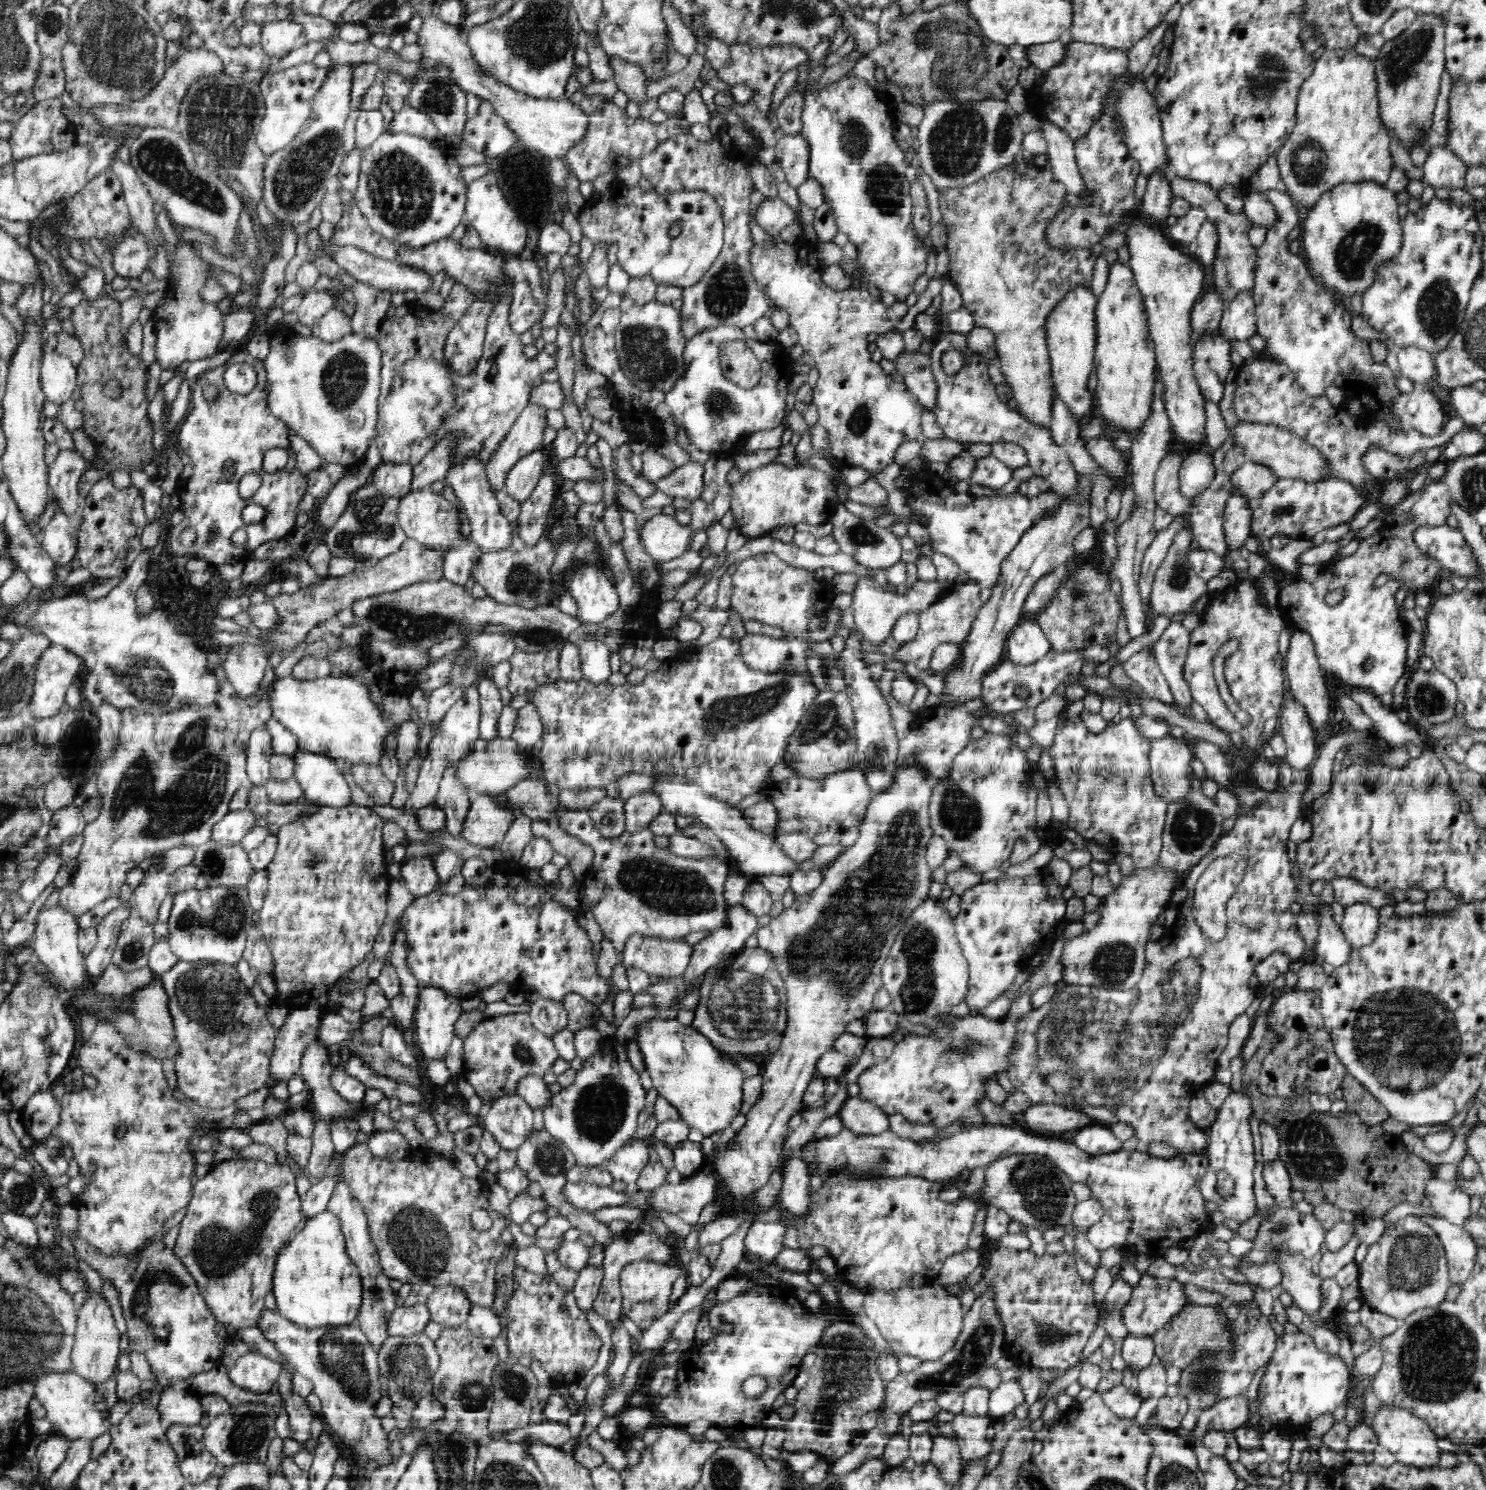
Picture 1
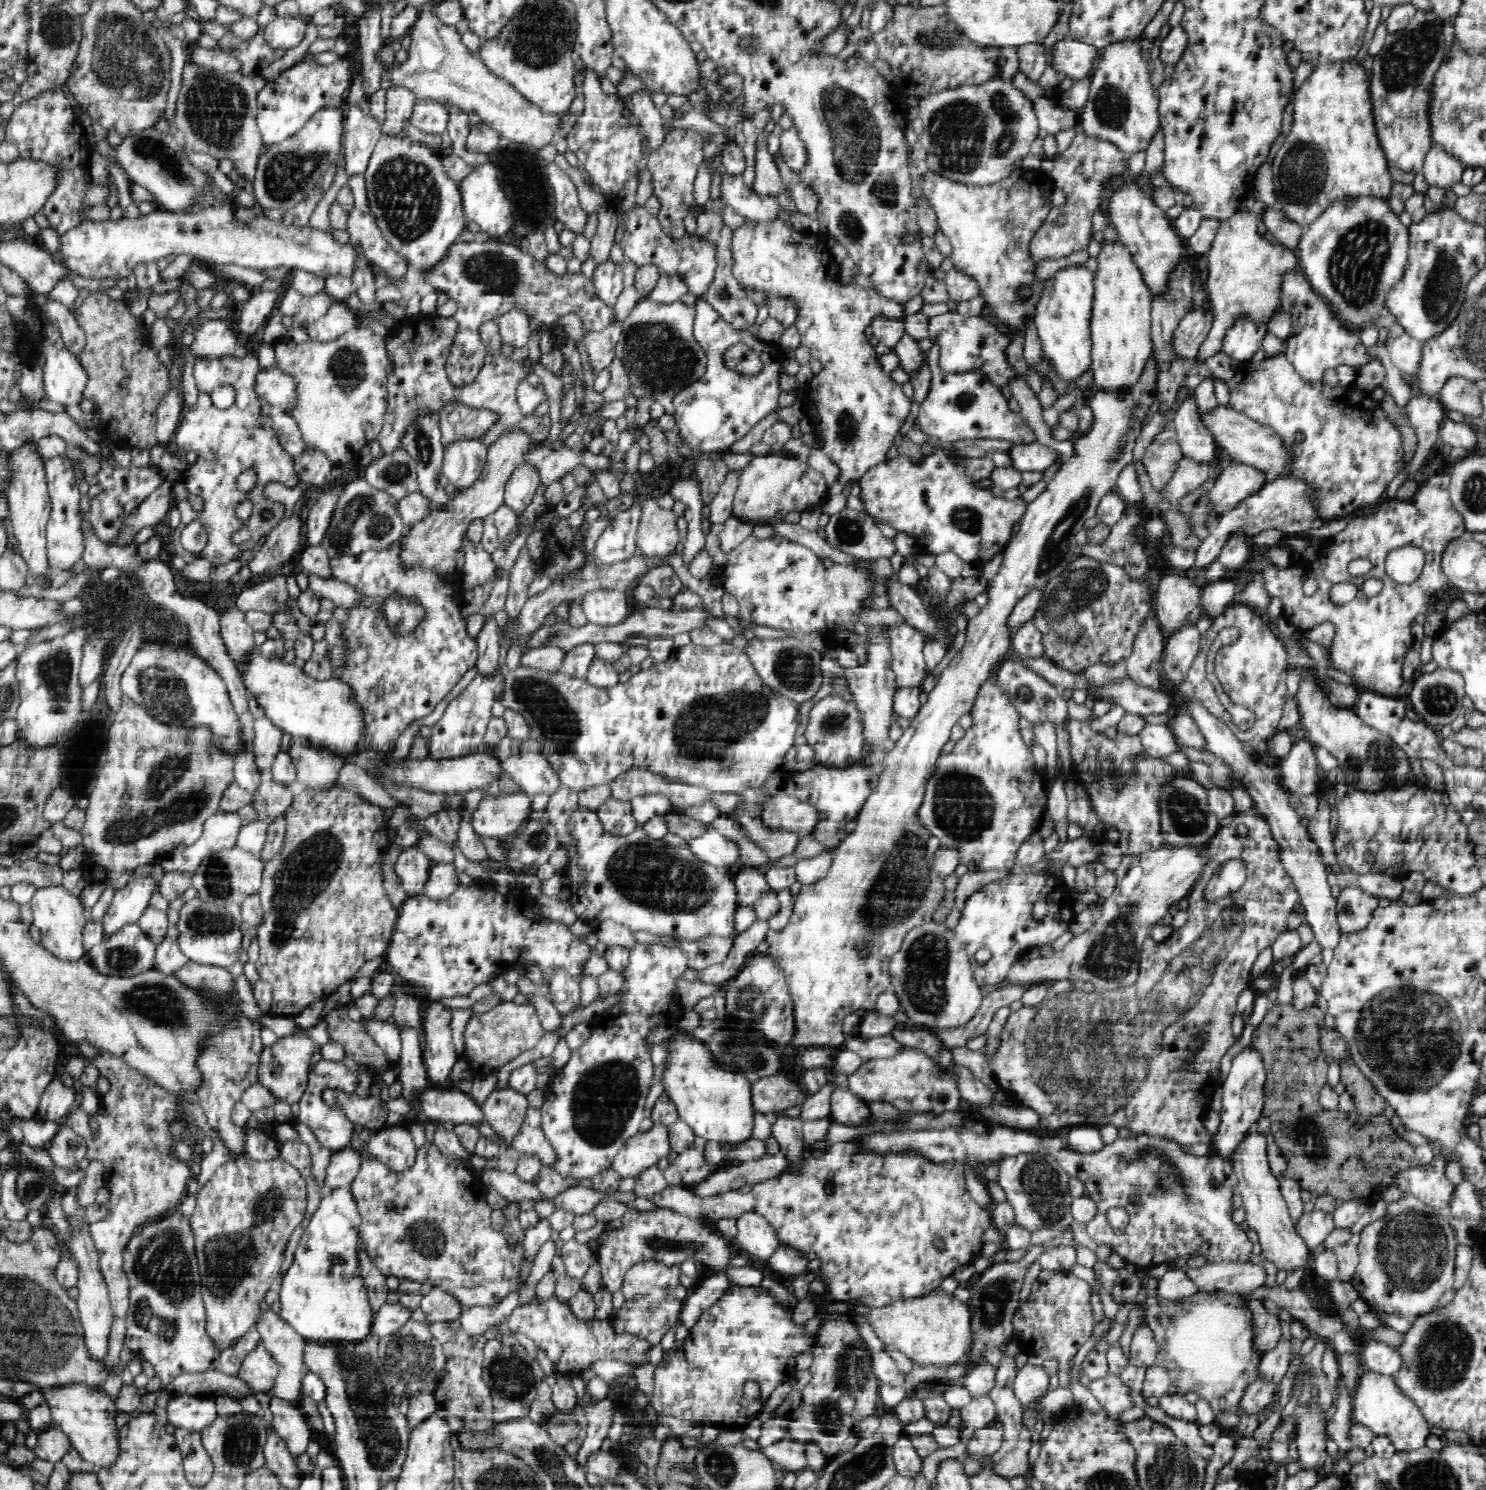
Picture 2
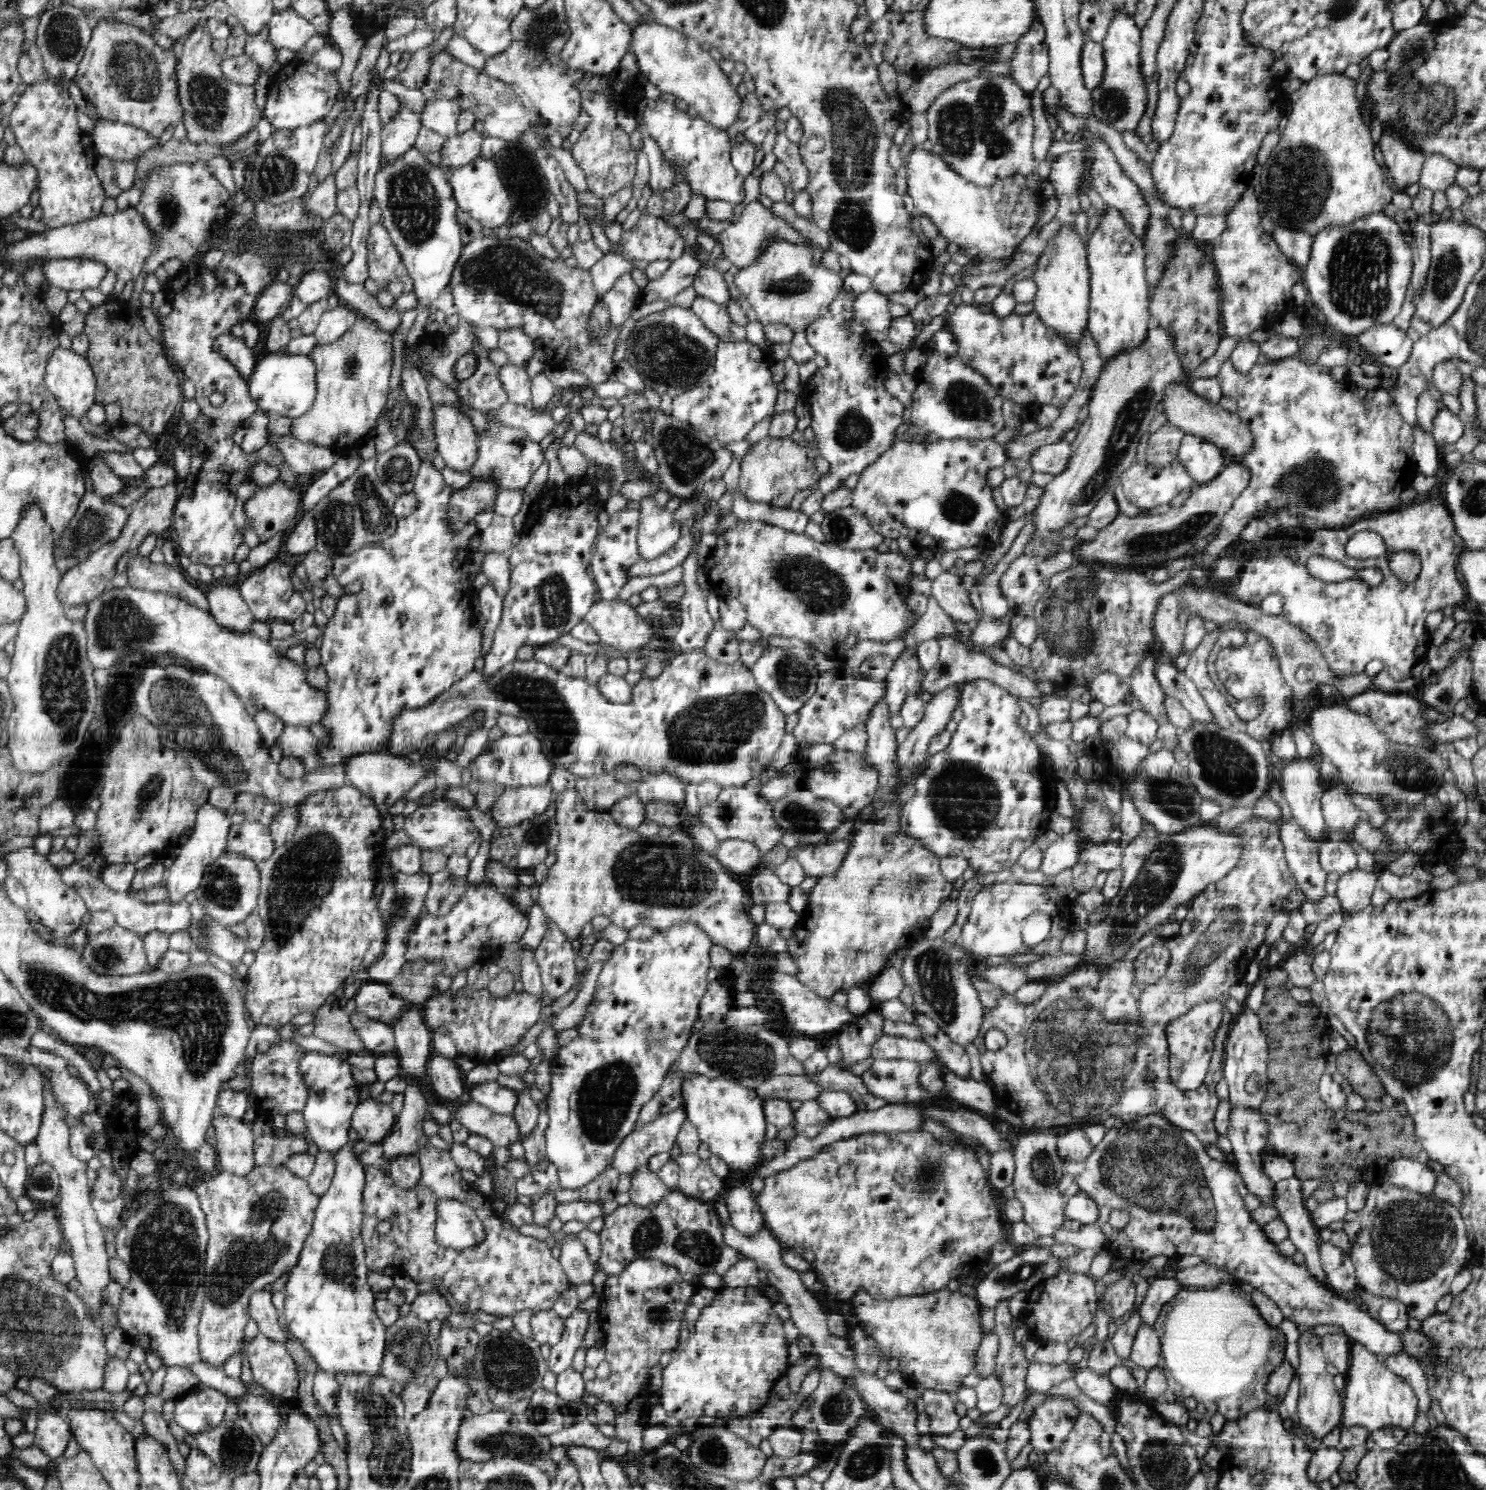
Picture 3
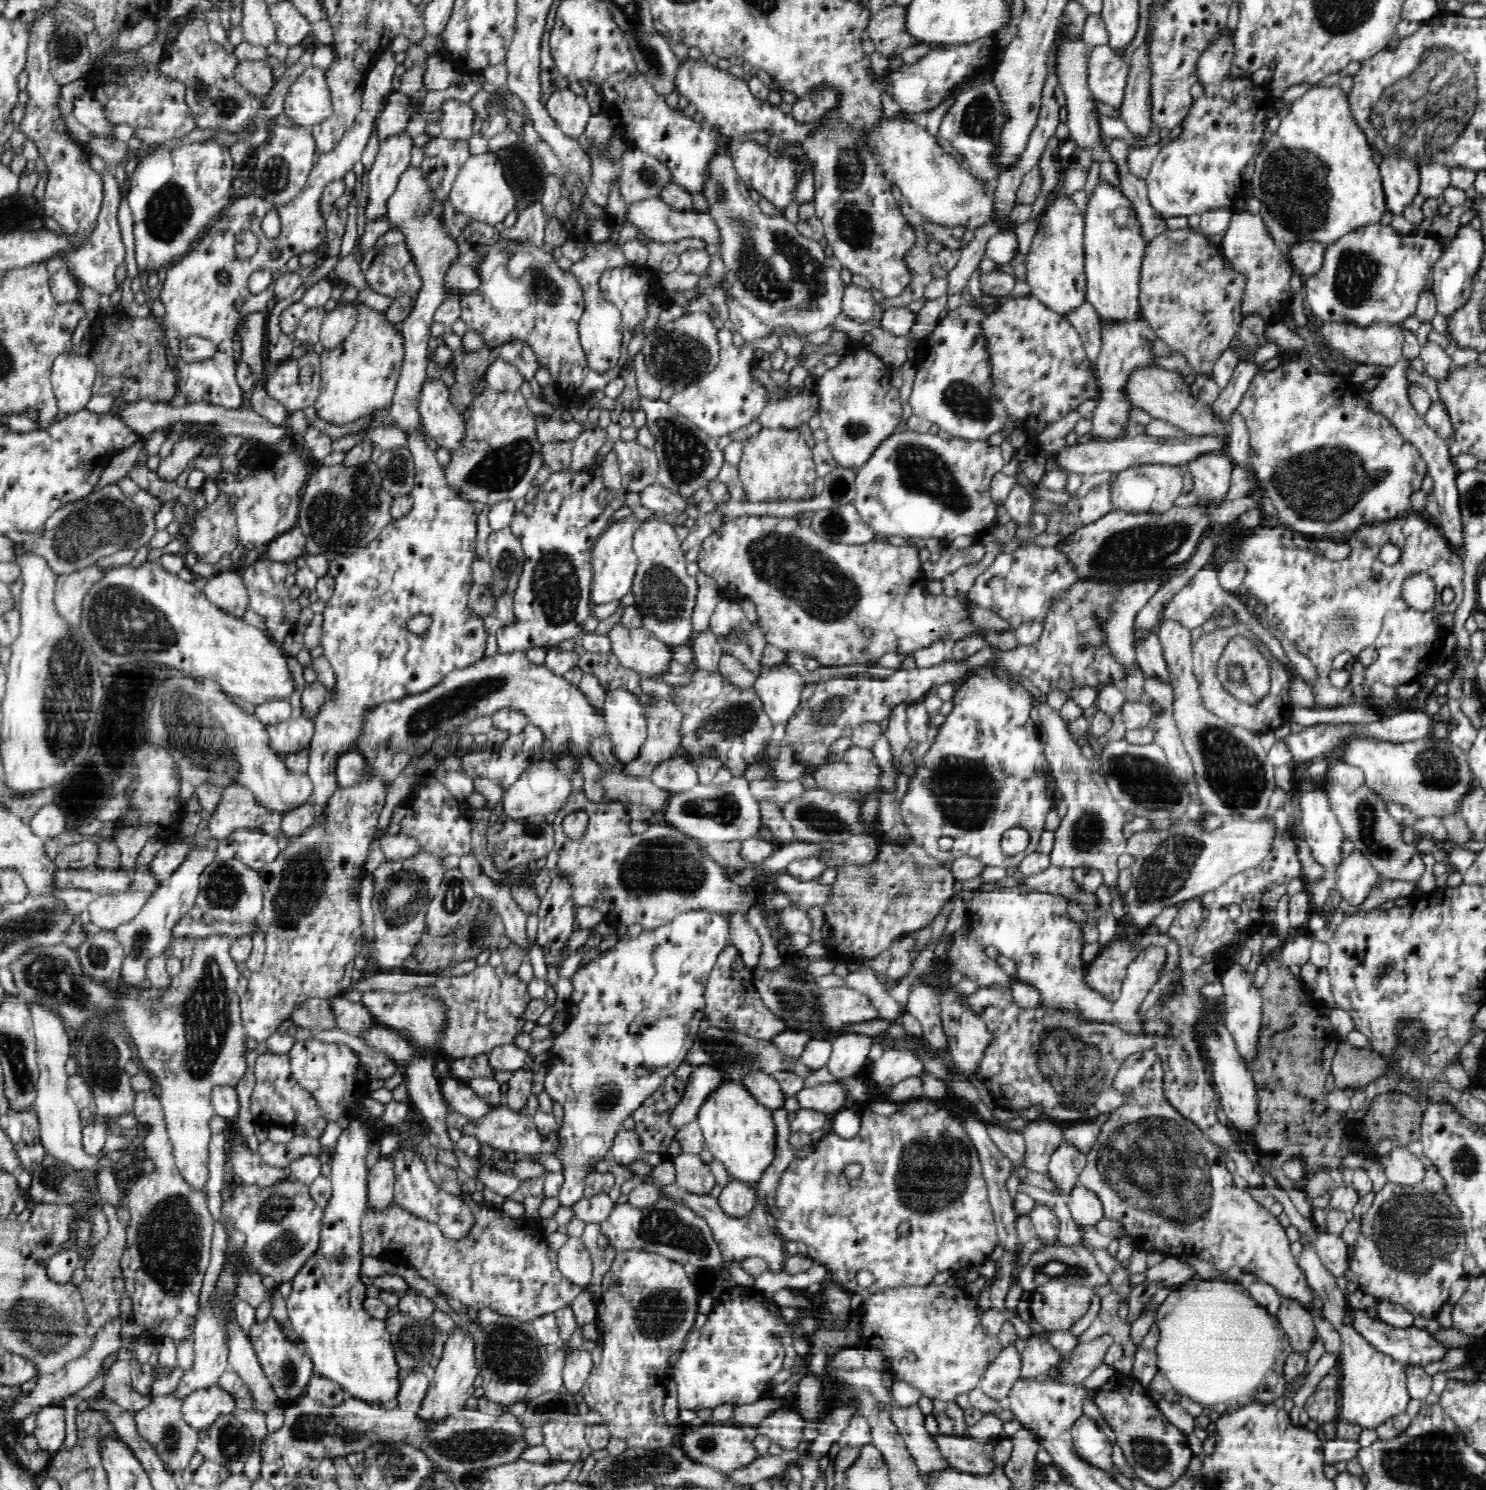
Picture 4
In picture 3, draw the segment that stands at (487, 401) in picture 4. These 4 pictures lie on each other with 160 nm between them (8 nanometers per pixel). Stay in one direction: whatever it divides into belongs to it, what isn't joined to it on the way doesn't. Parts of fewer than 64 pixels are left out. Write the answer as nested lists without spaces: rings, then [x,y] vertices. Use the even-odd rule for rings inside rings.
[[[497,409],[485,412],[488,419],[488,430],[479,436],[478,459],[471,467],[470,474],[474,478],[483,478],[495,482],[501,490],[525,490],[532,475],[545,462],[542,446],[531,441],[522,429],[502,425],[495,418]]]

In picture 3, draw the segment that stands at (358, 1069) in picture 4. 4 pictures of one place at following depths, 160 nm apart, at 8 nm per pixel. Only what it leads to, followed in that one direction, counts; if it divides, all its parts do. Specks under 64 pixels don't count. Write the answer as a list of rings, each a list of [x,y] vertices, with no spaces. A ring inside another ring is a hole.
[[[306,1051],[299,1061],[299,1070],[306,1083],[309,1095],[303,1108],[307,1134],[319,1150],[336,1153],[348,1144],[348,1130],[355,1108],[358,1106],[356,1080],[352,1076],[352,1065],[340,1058],[326,1056],[316,1051]]]

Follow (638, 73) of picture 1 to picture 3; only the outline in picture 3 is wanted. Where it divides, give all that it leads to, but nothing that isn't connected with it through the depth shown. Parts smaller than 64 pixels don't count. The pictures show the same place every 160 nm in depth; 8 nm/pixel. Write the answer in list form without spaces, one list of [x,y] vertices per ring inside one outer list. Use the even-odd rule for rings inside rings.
[[[646,137],[643,139],[642,149],[649,160],[650,178],[648,184],[652,192],[670,190],[675,181],[674,167],[664,157],[660,145],[656,143],[654,137]]]

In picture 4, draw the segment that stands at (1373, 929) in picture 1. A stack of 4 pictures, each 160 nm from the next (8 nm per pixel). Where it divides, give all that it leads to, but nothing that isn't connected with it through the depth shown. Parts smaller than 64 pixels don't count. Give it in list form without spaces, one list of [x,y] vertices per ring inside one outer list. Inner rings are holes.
[[[1354,850],[1334,868],[1334,888],[1350,905],[1360,906],[1376,884],[1377,872],[1361,850]]]

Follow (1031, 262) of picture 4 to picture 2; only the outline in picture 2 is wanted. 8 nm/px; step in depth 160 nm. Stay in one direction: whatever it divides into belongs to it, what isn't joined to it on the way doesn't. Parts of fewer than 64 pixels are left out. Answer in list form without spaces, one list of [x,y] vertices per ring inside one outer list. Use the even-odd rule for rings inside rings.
[[[1084,265],[1060,269],[1052,278],[1043,281],[1040,300],[1034,308],[1033,323],[1041,342],[1043,354],[1053,361],[1062,380],[1073,380],[1091,368],[1091,314],[1094,296],[1093,270]]]

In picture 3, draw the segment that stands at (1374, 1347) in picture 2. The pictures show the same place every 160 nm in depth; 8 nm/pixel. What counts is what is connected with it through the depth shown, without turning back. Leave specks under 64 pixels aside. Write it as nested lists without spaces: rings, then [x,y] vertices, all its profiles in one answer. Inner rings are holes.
[[[1406,1353],[1398,1355],[1384,1355],[1383,1363],[1390,1372],[1401,1376],[1407,1384],[1412,1386],[1419,1401],[1420,1412],[1425,1415],[1431,1410],[1428,1378],[1420,1362]]]

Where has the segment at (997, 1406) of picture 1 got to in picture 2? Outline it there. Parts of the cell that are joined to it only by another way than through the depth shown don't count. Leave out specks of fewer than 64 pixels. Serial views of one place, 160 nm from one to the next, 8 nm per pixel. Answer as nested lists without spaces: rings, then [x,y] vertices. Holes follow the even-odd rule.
[[[1030,1361],[1019,1370],[1014,1382],[1014,1395],[1022,1405],[1035,1402],[1048,1390],[1050,1377],[1044,1367],[1036,1366]]]

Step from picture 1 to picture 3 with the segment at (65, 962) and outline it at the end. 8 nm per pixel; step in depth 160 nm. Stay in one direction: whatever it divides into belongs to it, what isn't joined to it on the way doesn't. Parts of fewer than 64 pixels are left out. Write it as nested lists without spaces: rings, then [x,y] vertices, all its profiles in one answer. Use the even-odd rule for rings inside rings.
[[[26,847],[19,851],[10,851],[6,856],[7,874],[13,876],[22,883],[26,891],[25,907],[36,914],[40,924],[48,927],[54,937],[68,938],[82,923],[82,918],[87,912],[86,904],[81,896],[63,881],[58,867],[50,864],[46,855],[40,855],[32,847]]]

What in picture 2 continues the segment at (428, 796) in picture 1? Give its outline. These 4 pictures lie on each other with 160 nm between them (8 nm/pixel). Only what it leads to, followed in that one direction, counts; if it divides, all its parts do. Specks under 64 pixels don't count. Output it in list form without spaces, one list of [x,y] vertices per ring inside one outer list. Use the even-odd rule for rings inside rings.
[[[498,667],[490,676],[477,674],[465,690],[450,701],[442,718],[431,727],[428,758],[432,760],[452,759],[473,755],[479,751],[484,743],[488,723],[493,718],[491,710],[497,696],[499,682]]]

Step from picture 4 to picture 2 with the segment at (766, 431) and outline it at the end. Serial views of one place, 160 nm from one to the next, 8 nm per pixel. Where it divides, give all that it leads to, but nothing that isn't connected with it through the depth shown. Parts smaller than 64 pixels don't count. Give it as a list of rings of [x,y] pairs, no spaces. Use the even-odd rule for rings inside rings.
[[[778,448],[778,452],[766,456],[756,456],[739,472],[739,486],[733,502],[733,516],[744,522],[783,518],[790,512],[806,513],[811,509],[822,509],[829,499],[828,485],[824,476],[812,470],[797,457],[785,456]]]

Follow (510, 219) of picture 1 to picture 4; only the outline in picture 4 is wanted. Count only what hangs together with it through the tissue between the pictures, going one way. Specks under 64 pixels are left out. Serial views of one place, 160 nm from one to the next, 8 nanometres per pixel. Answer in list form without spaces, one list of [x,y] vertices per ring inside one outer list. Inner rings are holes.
[[[487,152],[468,157],[454,179],[447,202],[458,212],[470,215],[494,227],[499,222],[503,222],[508,212],[515,209],[516,198],[504,179],[502,163],[494,153]]]

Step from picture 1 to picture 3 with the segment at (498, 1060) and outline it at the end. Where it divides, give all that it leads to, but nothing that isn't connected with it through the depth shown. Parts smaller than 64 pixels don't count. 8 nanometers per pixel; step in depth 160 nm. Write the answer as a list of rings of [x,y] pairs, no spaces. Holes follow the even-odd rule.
[[[451,990],[446,994],[434,994],[420,1006],[423,1019],[432,1030],[436,1026],[446,1026],[450,1036],[454,1038],[456,1049],[462,1054],[470,1054],[470,1059],[476,1065],[489,1064],[498,1057],[504,1049],[510,1049],[519,1044],[529,1028],[539,1020],[541,997],[516,991],[507,996],[488,996],[488,990],[480,990],[470,998],[464,998],[460,992],[454,1000],[450,998]]]

